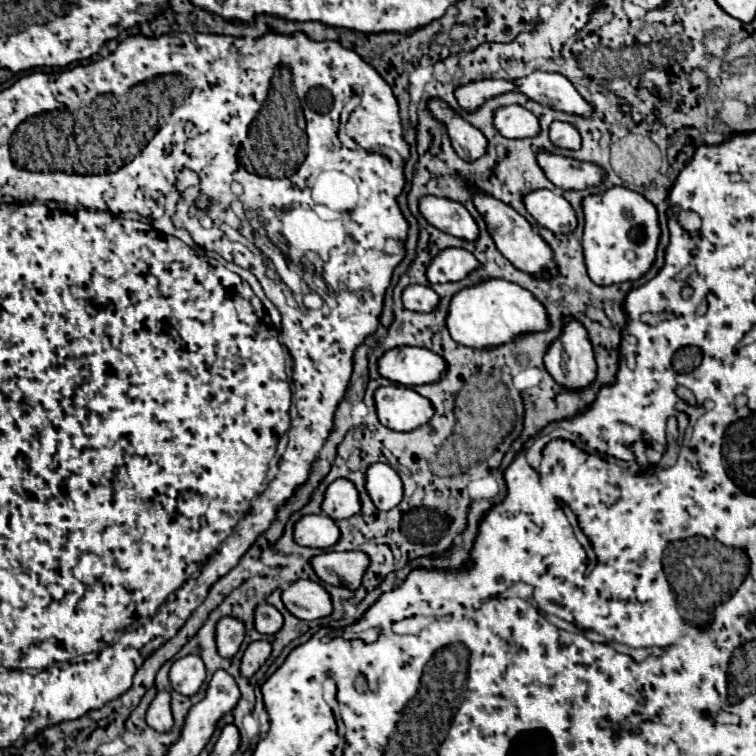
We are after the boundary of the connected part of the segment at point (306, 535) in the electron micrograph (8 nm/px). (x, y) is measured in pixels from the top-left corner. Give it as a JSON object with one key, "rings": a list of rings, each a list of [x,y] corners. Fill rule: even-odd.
{"rings":[[[324,514],[302,516],[294,524],[294,542],[310,548],[330,548],[340,538],[336,522]]]}

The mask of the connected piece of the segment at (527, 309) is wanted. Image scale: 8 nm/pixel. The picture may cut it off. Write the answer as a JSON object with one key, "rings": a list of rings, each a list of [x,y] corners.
{"rings":[[[488,278],[474,286],[466,286],[452,296],[446,326],[458,344],[470,348],[486,348],[512,342],[518,334],[524,332],[546,330],[548,316],[544,306],[528,290],[502,278]]]}

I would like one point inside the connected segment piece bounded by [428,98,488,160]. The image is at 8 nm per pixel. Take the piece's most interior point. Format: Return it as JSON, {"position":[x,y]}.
{"position":[469,143]}

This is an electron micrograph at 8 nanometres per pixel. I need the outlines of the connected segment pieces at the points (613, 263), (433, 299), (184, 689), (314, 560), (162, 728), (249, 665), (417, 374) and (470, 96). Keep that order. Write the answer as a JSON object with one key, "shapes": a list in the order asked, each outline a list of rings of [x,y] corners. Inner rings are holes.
{"shapes":[[[[612,186],[602,194],[590,194],[582,200],[584,210],[584,260],[588,276],[598,286],[610,286],[626,280],[638,280],[654,262],[660,238],[660,226],[654,204],[644,196],[624,188]]],[[[410,284],[402,292],[402,304],[414,312],[430,312],[438,304],[438,294],[424,284]]],[[[188,654],[184,658],[178,658],[170,668],[170,684],[176,692],[184,696],[192,696],[198,692],[206,678],[206,668],[200,656]]],[[[322,552],[310,558],[310,564],[322,582],[352,590],[360,586],[368,562],[364,552]]],[[[160,690],[154,700],[148,706],[146,722],[156,732],[168,732],[172,728],[172,712],[170,712],[170,694],[166,690]]],[[[264,640],[262,642],[250,642],[248,648],[244,650],[244,656],[240,662],[240,674],[246,678],[254,676],[254,672],[266,662],[270,652],[272,652],[270,642],[264,642]]],[[[398,346],[386,350],[378,358],[376,366],[382,378],[404,386],[436,382],[446,368],[444,360],[438,354],[418,346]]],[[[476,80],[476,82],[468,82],[464,86],[458,86],[454,90],[454,96],[464,110],[476,110],[484,100],[498,96],[500,92],[514,92],[512,82],[508,82],[508,80]]]]}

